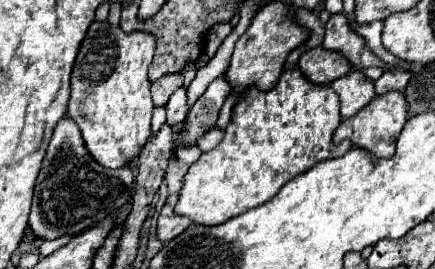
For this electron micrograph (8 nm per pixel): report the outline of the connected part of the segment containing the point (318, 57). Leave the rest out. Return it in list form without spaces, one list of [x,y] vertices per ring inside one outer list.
[[[316,46],[312,50],[306,50],[298,66],[302,74],[312,82],[312,84],[330,84],[336,78],[344,76],[350,72],[348,60],[336,52],[328,52],[322,46]]]

